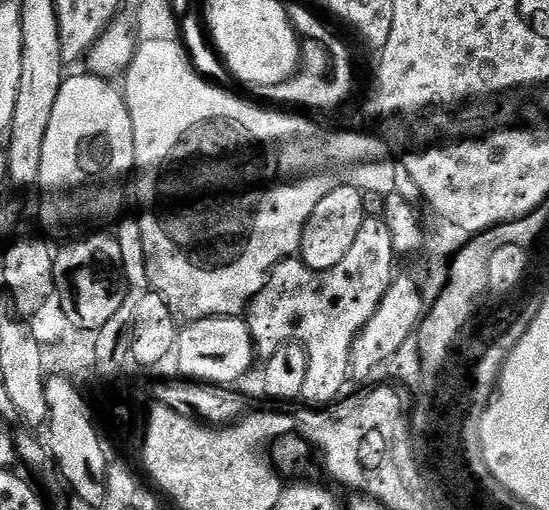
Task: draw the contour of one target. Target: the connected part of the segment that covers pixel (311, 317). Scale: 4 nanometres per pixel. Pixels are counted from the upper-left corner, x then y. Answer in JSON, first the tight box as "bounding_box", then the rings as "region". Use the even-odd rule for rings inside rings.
{"bounding_box":[251,218,395,406],"region":[[[366,218],[363,230],[355,237],[355,246],[347,253],[347,258],[326,272],[311,270],[300,258],[290,258],[276,264],[269,274],[269,281],[259,290],[251,305],[253,320],[251,331],[256,355],[268,358],[285,344],[302,344],[309,359],[307,382],[303,382],[303,400],[309,406],[329,406],[342,395],[345,383],[350,383],[351,350],[358,334],[367,326],[367,322],[379,310],[383,294],[392,286],[395,279],[393,272],[395,253],[391,246],[391,230],[387,230],[384,219]]]}

